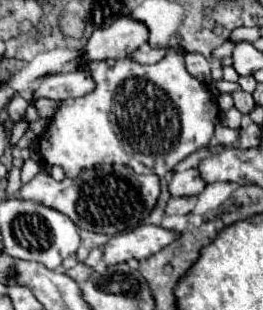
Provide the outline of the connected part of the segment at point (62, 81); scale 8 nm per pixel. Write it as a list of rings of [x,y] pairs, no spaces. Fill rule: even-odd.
[[[78,70],[78,72],[72,72],[72,74],[42,78],[40,86],[34,90],[34,100],[38,100],[38,98],[66,100],[66,98],[84,96],[92,90],[94,90],[94,82],[90,78],[90,72]]]

